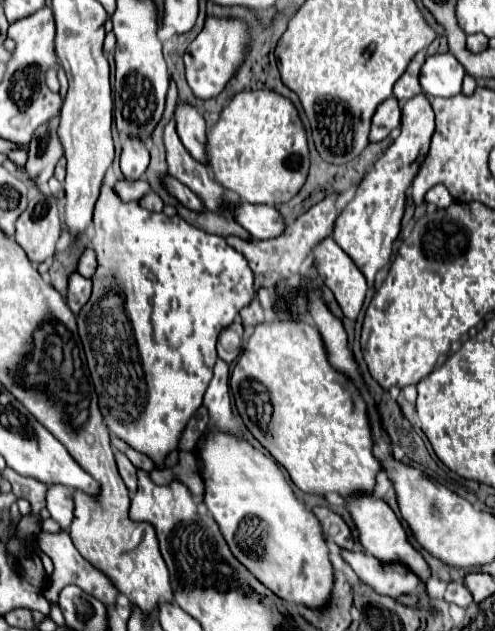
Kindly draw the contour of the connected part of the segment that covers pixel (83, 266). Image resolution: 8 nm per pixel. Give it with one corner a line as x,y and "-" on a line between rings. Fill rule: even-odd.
87,247
85,249
85,253
81,255
81,259
79,259
79,273
83,275
83,277
87,277
87,279
91,279
93,275
95,275
95,267
97,267
97,259
95,259
95,251
91,249
91,247

